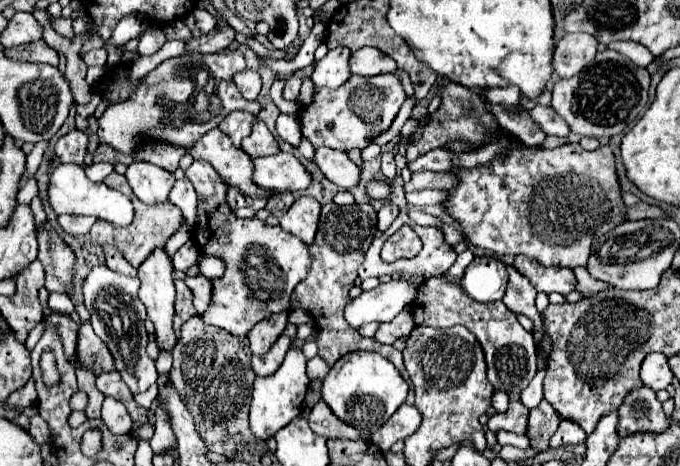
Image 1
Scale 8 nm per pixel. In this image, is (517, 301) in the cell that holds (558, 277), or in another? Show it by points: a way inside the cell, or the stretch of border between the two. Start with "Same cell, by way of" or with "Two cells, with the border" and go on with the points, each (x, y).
Two cells, with the border (512, 266), (522, 276), (528, 278), (532, 286), (535, 286), (539, 292)

